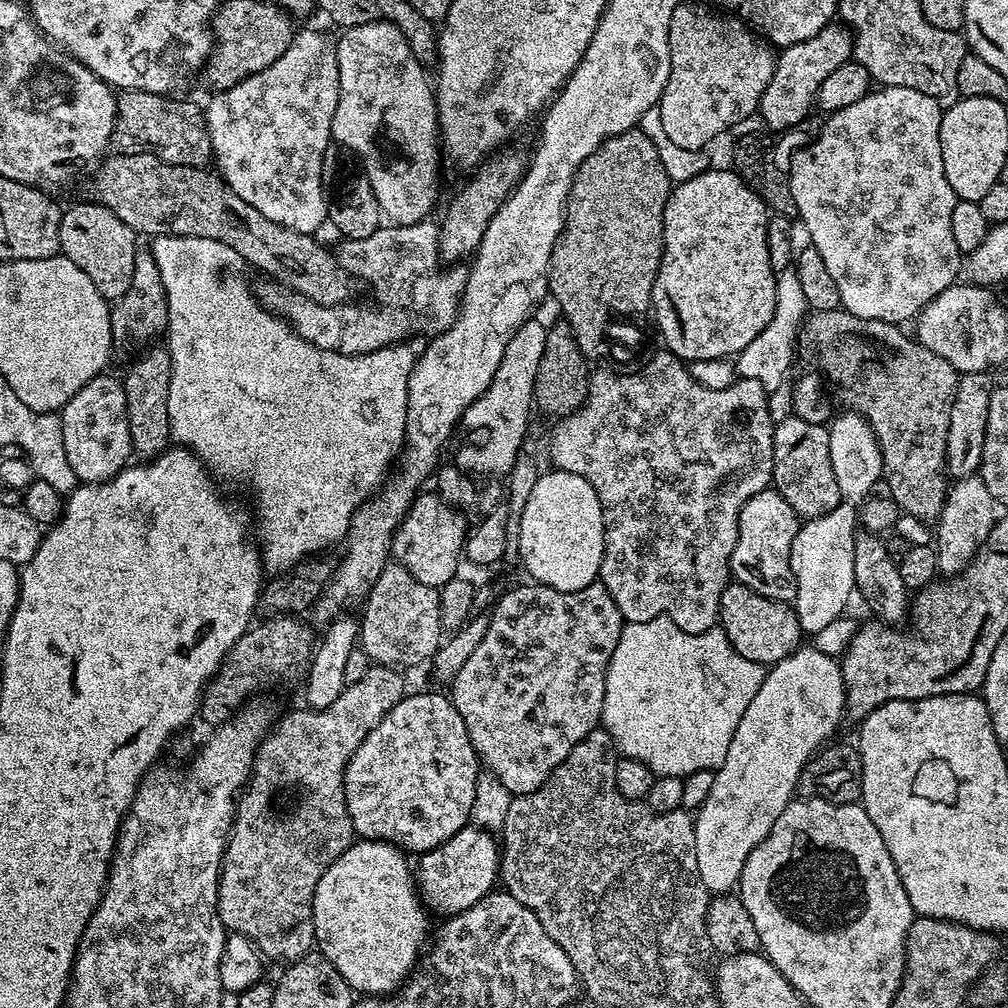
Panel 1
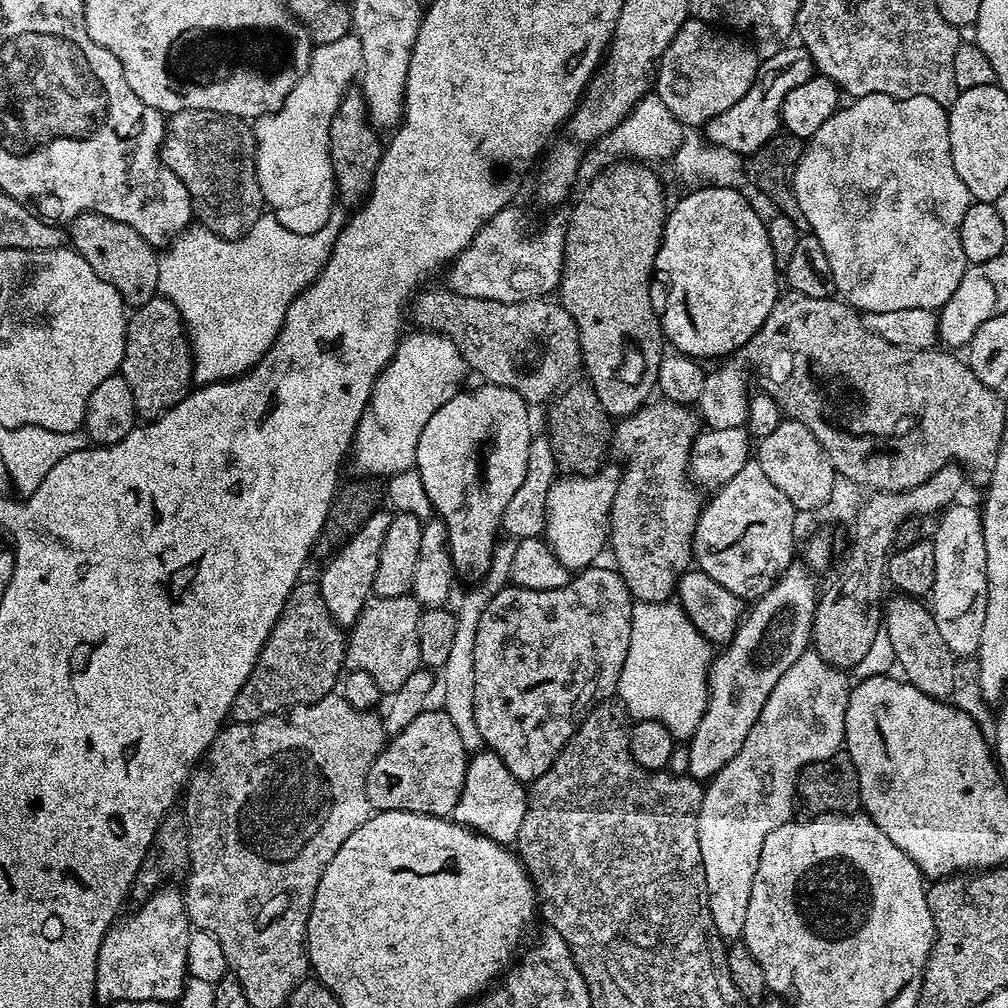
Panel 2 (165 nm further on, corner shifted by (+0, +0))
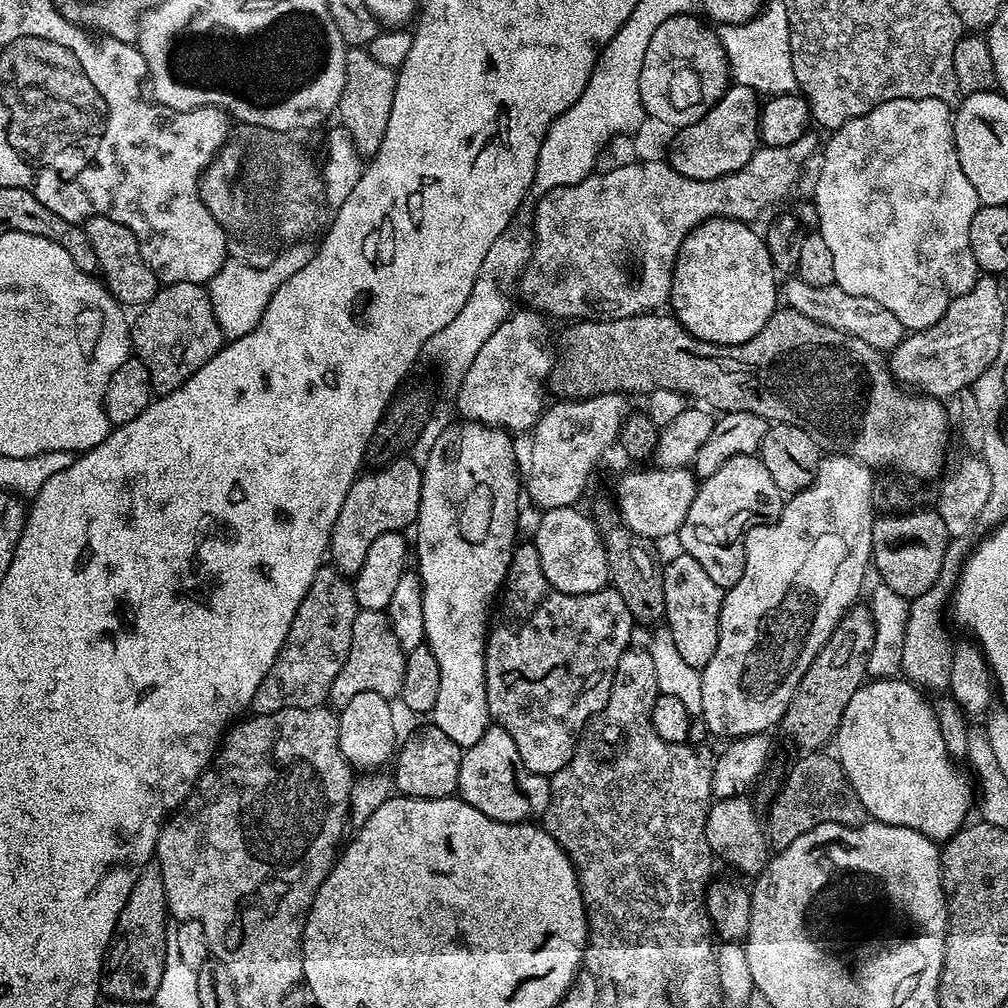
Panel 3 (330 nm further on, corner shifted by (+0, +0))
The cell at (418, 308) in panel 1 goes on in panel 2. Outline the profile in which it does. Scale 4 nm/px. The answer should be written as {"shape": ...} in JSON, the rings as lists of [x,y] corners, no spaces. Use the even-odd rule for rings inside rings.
{"shape":[[[516,206],[498,210],[498,214],[494,214],[494,218],[474,234],[472,244],[447,265],[447,287],[466,298],[497,300],[507,304],[551,297],[559,289],[564,269],[565,231],[565,221],[552,216],[532,237],[524,236],[524,216]]]}

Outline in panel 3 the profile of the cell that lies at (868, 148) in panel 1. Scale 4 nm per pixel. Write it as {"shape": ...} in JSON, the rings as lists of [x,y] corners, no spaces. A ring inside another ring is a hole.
{"shape":[[[894,98],[890,102],[882,102],[874,106],[874,110],[846,122],[846,126],[835,129],[829,135],[832,137],[829,138],[828,145],[825,148],[823,145],[822,148],[824,165],[816,176],[814,203],[820,219],[818,231],[822,238],[826,238],[826,246],[834,258],[836,285],[846,290],[846,294],[874,298],[874,302],[886,306],[886,310],[890,310],[890,314],[894,314],[894,318],[898,318],[898,322],[902,322],[906,330],[914,332],[934,326],[934,322],[938,322],[938,318],[946,314],[950,302],[966,294],[966,290],[970,290],[978,278],[976,259],[970,250],[970,222],[974,222],[974,214],[982,205],[978,194],[974,194],[974,186],[970,186],[966,174],[962,174],[962,162],[958,162],[958,150],[954,142],[953,119],[953,109],[946,102],[938,102],[938,98]]]}

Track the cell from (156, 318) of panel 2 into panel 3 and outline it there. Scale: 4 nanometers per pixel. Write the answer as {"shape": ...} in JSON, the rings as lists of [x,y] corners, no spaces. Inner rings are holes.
{"shape":[[[194,282],[165,284],[154,294],[151,302],[143,305],[131,325],[131,347],[135,359],[150,370],[153,393],[165,396],[182,386],[226,343],[224,331],[214,318],[212,303],[205,285]]]}

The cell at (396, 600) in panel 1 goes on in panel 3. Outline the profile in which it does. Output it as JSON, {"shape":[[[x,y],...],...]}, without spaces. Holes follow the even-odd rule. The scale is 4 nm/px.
{"shape":[[[360,608],[354,618],[354,634],[350,634],[350,654],[346,654],[346,662],[342,662],[342,670],[338,670],[338,678],[334,678],[334,686],[330,686],[328,700],[333,709],[339,710],[359,692],[373,692],[389,698],[399,697],[402,690],[402,678],[406,670],[404,647],[394,638],[394,630],[390,626],[384,612],[375,612]]]}

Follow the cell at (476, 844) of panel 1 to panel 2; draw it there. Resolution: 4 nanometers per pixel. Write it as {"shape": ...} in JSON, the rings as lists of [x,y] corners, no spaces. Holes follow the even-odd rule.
{"shape":[[[480,750],[469,759],[466,778],[464,779],[464,789],[458,798],[458,806],[454,806],[451,819],[455,823],[464,825],[465,828],[471,828],[472,831],[479,832],[480,835],[490,838],[494,842],[512,846],[515,845],[518,838],[518,830],[522,830],[522,818],[526,818],[528,794],[529,789],[521,780],[514,778],[514,774],[510,774],[510,770],[506,770],[506,762],[502,762],[502,758],[498,758],[498,754]]]}

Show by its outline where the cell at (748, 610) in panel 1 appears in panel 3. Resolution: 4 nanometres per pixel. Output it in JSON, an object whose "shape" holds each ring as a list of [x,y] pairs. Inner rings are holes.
{"shape":[[[686,554],[679,555],[664,564],[664,589],[666,590],[664,620],[666,621],[668,632],[674,638],[674,646],[678,650],[678,655],[689,666],[694,666],[697,670],[703,670],[710,662],[710,658],[714,658],[714,650],[718,650],[720,611],[722,610],[725,589],[720,588],[718,582],[714,582],[714,578],[710,578],[710,574],[706,574],[706,570],[702,570],[702,566],[697,560],[690,558]]]}

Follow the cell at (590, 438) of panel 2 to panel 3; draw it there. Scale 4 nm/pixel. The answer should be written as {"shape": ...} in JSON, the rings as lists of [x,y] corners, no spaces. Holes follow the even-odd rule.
{"shape":[[[615,507],[600,508],[594,513],[596,528],[604,540],[608,579],[611,587],[622,594],[622,602],[630,609],[637,625],[656,626],[664,620],[666,610],[666,590],[664,589],[664,564],[656,557],[657,545],[642,534],[634,534],[620,521],[620,513]]]}

